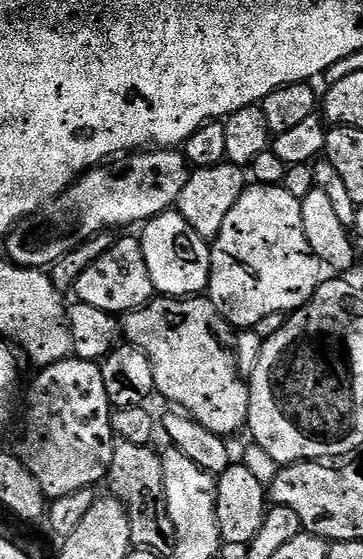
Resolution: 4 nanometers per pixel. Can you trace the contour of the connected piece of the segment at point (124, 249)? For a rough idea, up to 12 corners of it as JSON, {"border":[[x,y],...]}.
{"border":[[120,236],[76,279],[80,302],[114,315],[152,300],[140,238]]}

